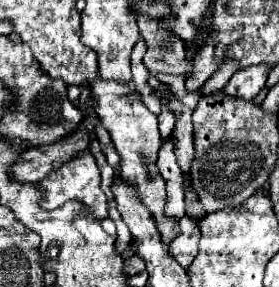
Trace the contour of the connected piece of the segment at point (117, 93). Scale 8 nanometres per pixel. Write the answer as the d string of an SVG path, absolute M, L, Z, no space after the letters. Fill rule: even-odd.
M97 78L95 84L91 86L91 92L99 98L97 116L99 116L101 124L105 126L105 130L111 134L111 140L113 140L117 152L121 154L121 168L119 168L121 178L135 188L139 200L151 212L151 216L157 224L157 230L161 232L161 242L163 242L165 250L169 252L173 240L181 234L181 230L179 230L179 220L165 214L167 190L165 190L165 180L161 178L159 168L157 168L157 152L159 152L159 144L161 144L157 116L151 114L143 102L131 104L123 98L127 92L133 92L133 88L129 84L119 84L115 80Z

